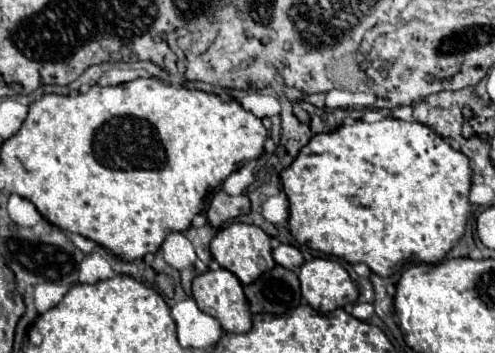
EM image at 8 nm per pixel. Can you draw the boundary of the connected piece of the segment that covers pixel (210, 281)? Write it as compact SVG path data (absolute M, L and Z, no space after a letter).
M216 269L216 271L206 271L206 273L198 275L194 279L194 283L192 283L192 297L196 299L196 303L198 303L198 307L202 311L206 311L208 315L214 315L222 323L224 331L232 331L232 333L246 333L246 331L250 331L250 327L252 327L252 313L250 313L248 299L244 295L242 283L228 269Z

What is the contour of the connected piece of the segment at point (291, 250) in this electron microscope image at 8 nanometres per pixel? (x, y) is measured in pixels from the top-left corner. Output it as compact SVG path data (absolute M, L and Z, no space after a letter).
M278 245L278 247L274 249L274 261L276 261L278 265L290 269L290 271L298 271L298 269L302 267L302 263L304 263L304 257L302 257L302 253L300 253L296 247L292 247L292 245Z

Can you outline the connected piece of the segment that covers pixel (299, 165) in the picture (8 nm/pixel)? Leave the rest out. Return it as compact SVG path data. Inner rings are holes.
M386 117L376 123L366 123L366 121L356 121L352 125L342 125L334 135L314 135L306 147L298 153L298 159L282 171L282 185L284 193L290 199L290 231L298 239L300 245L308 245L316 251L336 255L348 263L364 263L368 265L376 275L380 277L390 277L396 271L402 269L404 263L438 263L444 259L444 255L462 239L466 231L466 221L470 215L470 201L468 201L468 191L470 191L470 177L472 169L468 165L468 157L462 151L452 149L440 135L436 135L430 127L418 123L418 121L402 121L394 117Z

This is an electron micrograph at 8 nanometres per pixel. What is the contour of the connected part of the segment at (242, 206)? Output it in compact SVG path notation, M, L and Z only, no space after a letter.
M218 191L208 209L208 223L220 227L234 217L246 215L248 211L250 211L250 199L244 193L238 197L230 197L226 191Z

